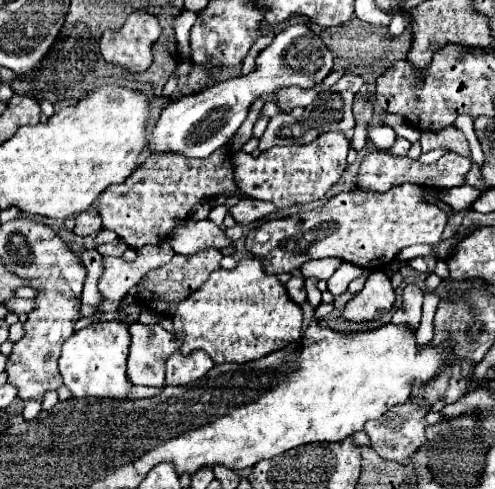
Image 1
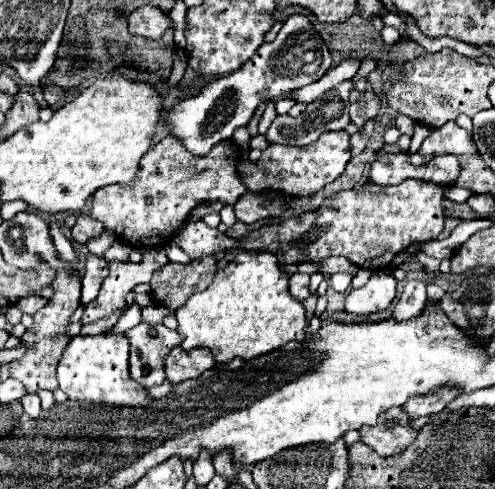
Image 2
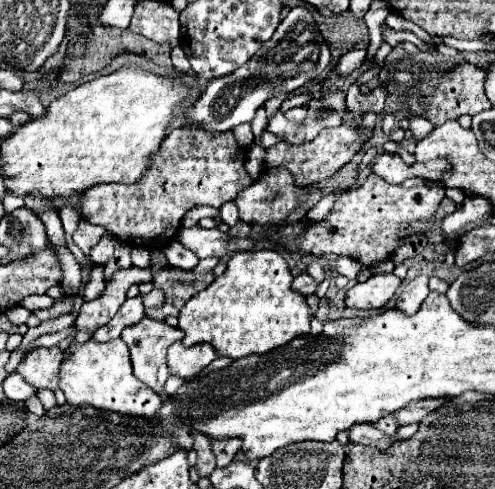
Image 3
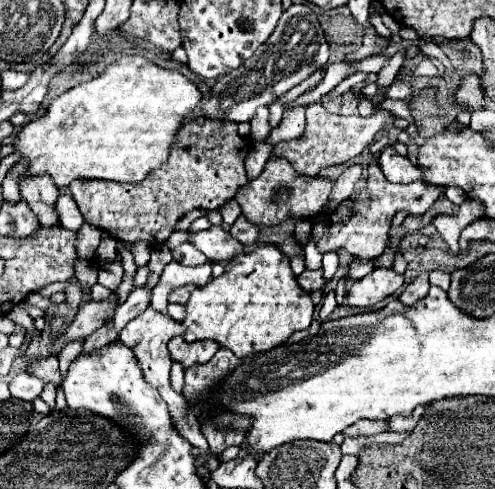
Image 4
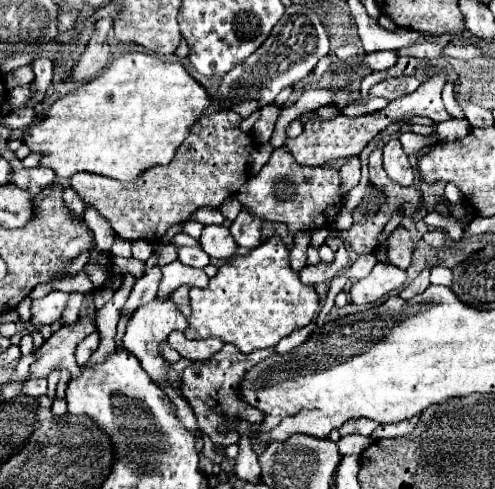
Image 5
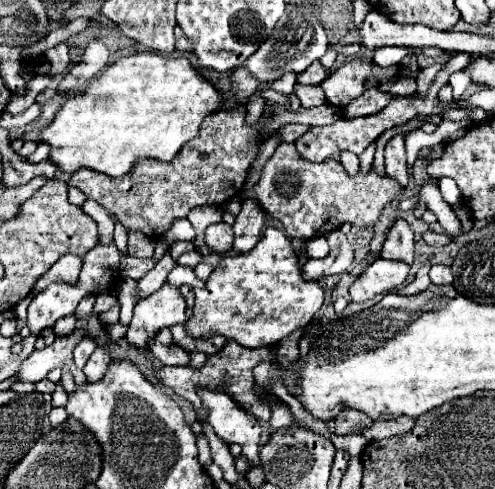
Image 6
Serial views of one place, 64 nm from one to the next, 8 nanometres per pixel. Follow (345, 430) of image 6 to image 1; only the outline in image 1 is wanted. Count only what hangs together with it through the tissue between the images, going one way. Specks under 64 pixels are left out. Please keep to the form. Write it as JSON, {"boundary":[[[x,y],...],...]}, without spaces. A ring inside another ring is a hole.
{"boundary":[[[410,396],[404,404],[392,406],[388,408],[388,412],[384,412],[384,416],[380,416],[378,420],[372,420],[372,424],[364,426],[364,432],[370,436],[370,446],[372,450],[384,458],[384,460],[392,460],[398,464],[408,464],[412,454],[418,452],[418,448],[422,448],[426,444],[426,420],[424,416],[430,412],[428,402],[426,400],[416,400],[414,396]]]}

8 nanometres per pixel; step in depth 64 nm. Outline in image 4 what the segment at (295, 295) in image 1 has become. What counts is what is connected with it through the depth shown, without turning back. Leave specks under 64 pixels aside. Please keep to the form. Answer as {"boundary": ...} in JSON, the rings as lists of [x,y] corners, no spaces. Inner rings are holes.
{"boundary":[[[304,270],[304,272],[298,276],[298,284],[300,284],[300,288],[304,288],[306,292],[320,290],[320,288],[324,286],[322,270]]]}

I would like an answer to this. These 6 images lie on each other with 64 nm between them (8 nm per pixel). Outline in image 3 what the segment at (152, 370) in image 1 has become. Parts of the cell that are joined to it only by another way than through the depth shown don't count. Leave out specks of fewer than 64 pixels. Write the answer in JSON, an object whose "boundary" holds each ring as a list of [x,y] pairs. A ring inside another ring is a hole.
{"boundary":[[[142,318],[136,326],[124,328],[122,340],[130,348],[130,360],[132,360],[134,376],[138,380],[142,380],[144,384],[148,384],[154,392],[162,392],[164,390],[164,382],[170,376],[168,366],[166,366],[166,350],[168,350],[170,344],[174,344],[174,342],[178,342],[182,338],[184,338],[182,330],[172,328],[166,322],[158,322],[158,320],[150,320],[150,318]]]}

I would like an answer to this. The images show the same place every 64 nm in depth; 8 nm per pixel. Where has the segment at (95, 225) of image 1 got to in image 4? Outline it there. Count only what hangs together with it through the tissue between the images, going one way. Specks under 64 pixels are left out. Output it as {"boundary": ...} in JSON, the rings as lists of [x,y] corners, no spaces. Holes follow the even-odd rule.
{"boundary":[[[82,224],[82,228],[76,232],[76,246],[78,246],[78,256],[82,258],[94,258],[94,250],[100,244],[102,230],[94,228],[90,224]]]}

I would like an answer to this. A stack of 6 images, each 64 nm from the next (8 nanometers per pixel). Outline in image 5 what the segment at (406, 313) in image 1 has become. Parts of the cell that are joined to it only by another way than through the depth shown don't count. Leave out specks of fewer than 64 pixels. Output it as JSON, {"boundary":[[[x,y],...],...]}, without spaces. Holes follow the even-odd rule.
{"boundary":[[[422,270],[422,272],[416,276],[416,280],[412,280],[412,282],[400,292],[400,298],[402,298],[402,300],[410,300],[410,298],[414,298],[416,294],[424,292],[424,290],[430,286],[428,276],[430,276],[430,270]]]}

